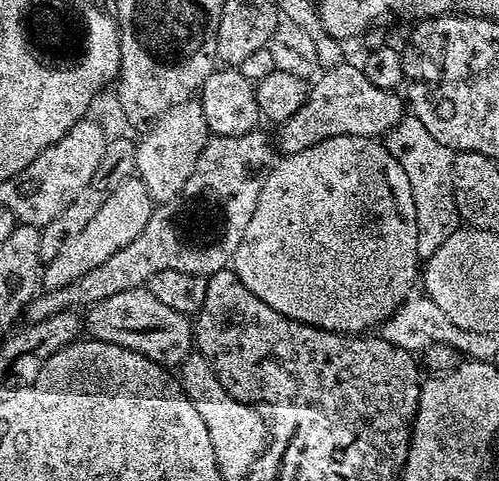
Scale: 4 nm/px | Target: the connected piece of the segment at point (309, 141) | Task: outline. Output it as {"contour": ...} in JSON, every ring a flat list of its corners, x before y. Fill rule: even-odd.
{"contour":[[342,62,333,68,324,69,312,81,307,102,276,129,276,147,284,155,290,156,299,154,299,150,307,150,307,146,315,146,315,142,323,142,327,138,384,137,385,133,390,132,403,119,403,100,397,95,396,91,379,90,379,86,367,82,364,71,358,65,356,68,353,64]]}

